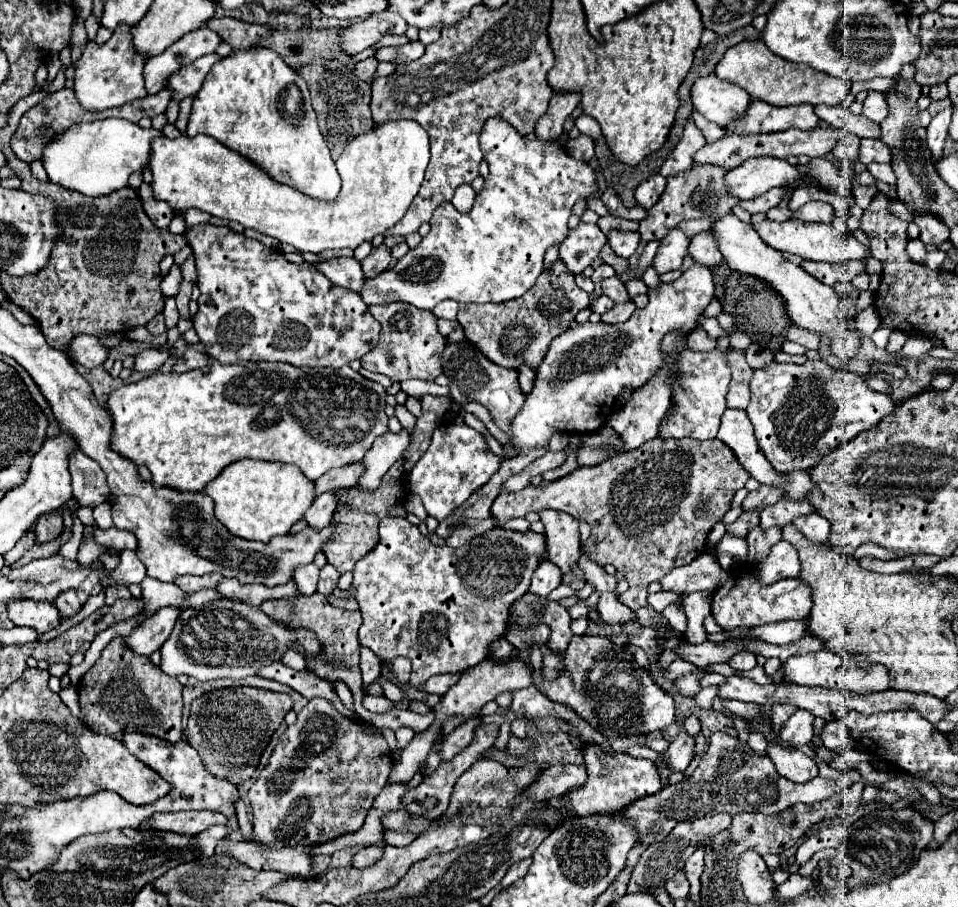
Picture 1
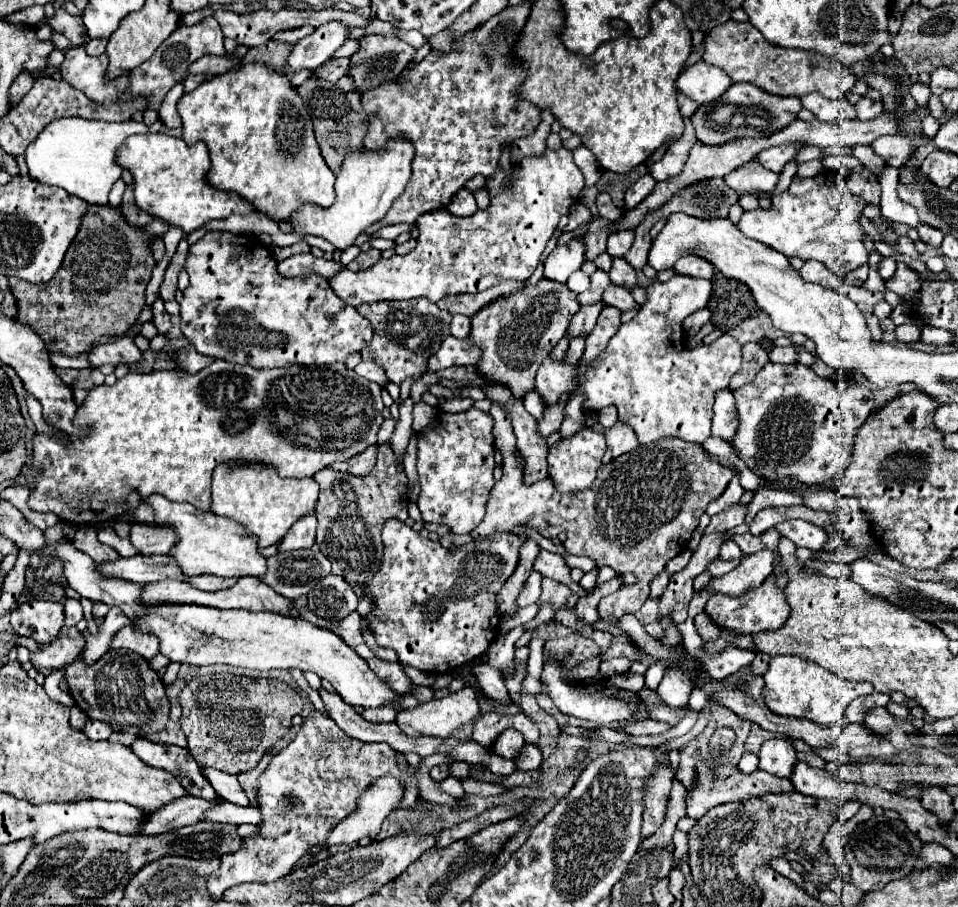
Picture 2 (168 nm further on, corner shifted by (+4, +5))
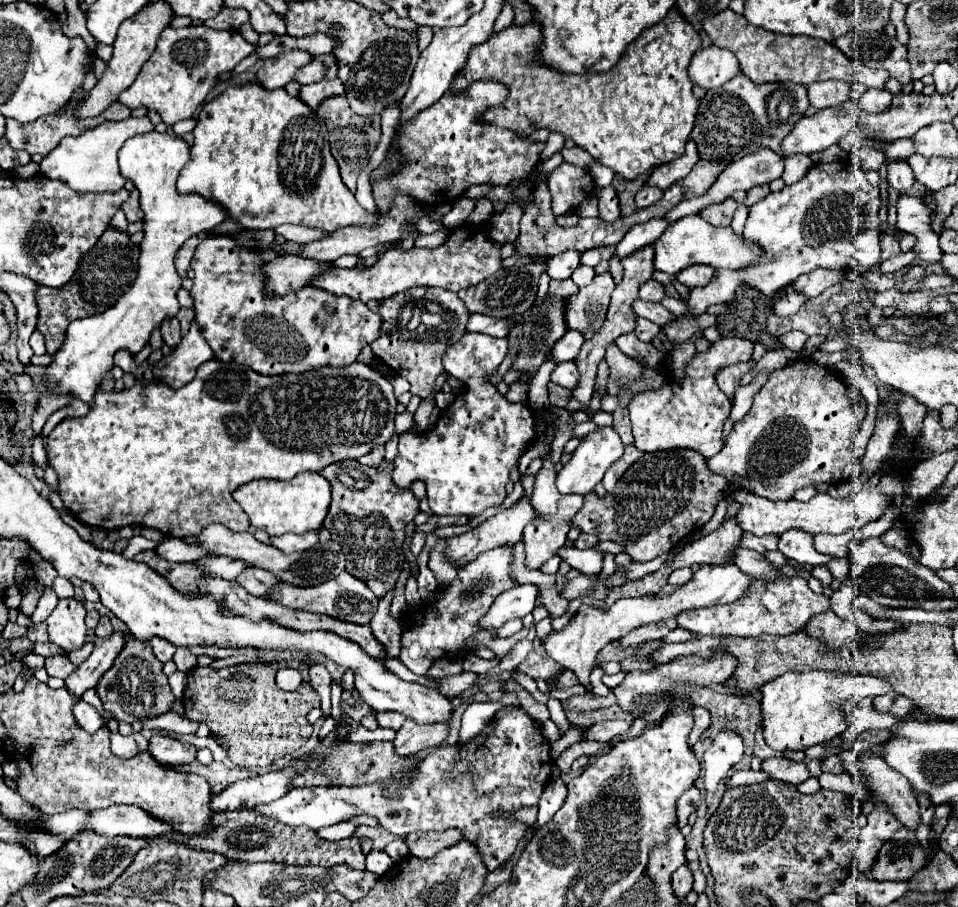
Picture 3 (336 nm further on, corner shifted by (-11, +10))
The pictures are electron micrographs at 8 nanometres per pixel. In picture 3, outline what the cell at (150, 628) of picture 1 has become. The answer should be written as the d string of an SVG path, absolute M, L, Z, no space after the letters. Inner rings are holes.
M154 638L154 640L150 642L150 646L152 646L152 650L154 650L154 656L160 658L160 662L172 660L172 656L174 656L174 652L176 652L176 646L174 646L174 644L168 644L168 640L160 640L160 638Z

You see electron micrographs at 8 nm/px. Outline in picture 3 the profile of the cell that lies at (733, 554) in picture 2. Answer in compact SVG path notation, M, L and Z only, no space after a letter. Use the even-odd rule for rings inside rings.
M738 548L738 550L736 550L734 564L736 564L742 572L746 572L746 574L750 574L750 576L756 576L756 578L762 578L762 580L766 580L766 582L778 578L776 568L770 566L770 564L764 560L762 554L752 552L752 550L748 550L748 548Z

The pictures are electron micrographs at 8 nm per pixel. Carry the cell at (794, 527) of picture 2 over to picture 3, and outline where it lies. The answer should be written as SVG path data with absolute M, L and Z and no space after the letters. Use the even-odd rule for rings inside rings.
M800 528L784 532L784 536L780 538L780 552L802 566L818 566L830 560L824 554L816 552L814 536L808 536L808 532L800 532Z

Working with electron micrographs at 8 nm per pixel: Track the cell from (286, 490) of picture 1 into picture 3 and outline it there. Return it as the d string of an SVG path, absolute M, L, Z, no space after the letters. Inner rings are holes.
M302 472L296 478L284 480L254 480L234 492L234 500L250 518L250 526L266 530L270 536L282 536L288 532L304 534L322 526L330 506L330 484L318 472Z

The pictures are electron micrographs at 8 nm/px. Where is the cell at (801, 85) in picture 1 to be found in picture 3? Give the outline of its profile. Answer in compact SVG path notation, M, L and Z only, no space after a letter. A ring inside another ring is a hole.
M724 10L718 16L706 20L704 30L708 32L712 44L736 54L742 74L746 74L756 84L796 82L796 84L810 86L820 80L846 80L850 86L864 84L866 88L882 88L884 82L890 78L890 74L884 68L882 70L868 68L862 62L848 58L844 52L840 52L830 42L808 38L808 36L772 34L764 28L750 24L744 16L740 16L732 10Z

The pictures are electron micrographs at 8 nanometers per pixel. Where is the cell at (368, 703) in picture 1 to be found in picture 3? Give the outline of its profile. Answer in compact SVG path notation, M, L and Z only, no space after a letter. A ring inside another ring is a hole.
M380 712L380 714L376 714L376 720L378 720L378 726L398 730L398 728L404 724L406 718L400 716L398 712Z

